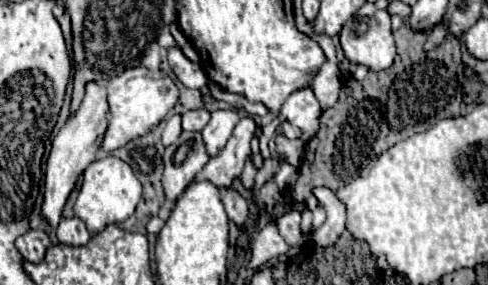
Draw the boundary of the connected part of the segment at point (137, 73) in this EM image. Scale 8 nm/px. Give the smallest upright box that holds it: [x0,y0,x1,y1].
[101,66,179,152]

